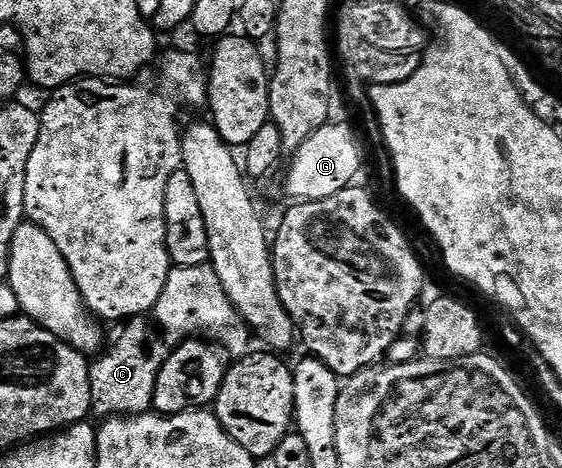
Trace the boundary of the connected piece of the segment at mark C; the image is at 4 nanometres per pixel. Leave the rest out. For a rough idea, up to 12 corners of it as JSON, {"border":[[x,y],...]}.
{"border":[[129,319],[91,363],[99,421],[148,414],[168,340]]}

